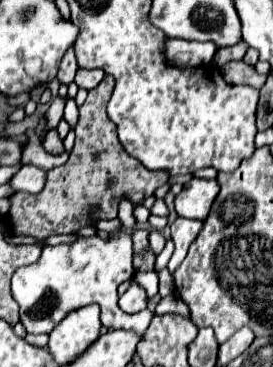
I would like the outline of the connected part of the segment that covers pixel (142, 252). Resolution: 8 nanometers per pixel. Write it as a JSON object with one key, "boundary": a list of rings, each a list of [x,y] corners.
{"boundary":[[[137,229],[133,231],[133,267],[137,273],[143,271],[151,271],[155,267],[155,255],[149,249],[149,241],[147,241],[149,231],[145,229]]]}

